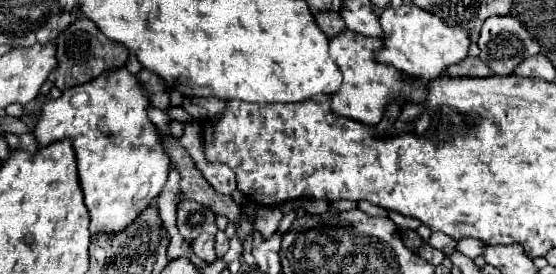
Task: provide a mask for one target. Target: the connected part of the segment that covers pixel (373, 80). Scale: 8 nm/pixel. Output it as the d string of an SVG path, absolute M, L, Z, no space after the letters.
M346 31L330 39L330 55L344 73L342 89L332 95L332 111L336 115L350 117L364 125L378 125L388 103L392 103L394 99L402 99L404 103L420 103L426 99L426 85L420 85L418 81L414 81L414 77L394 69L392 65L382 65L374 59L374 51L380 47L382 39L362 37L354 31Z

